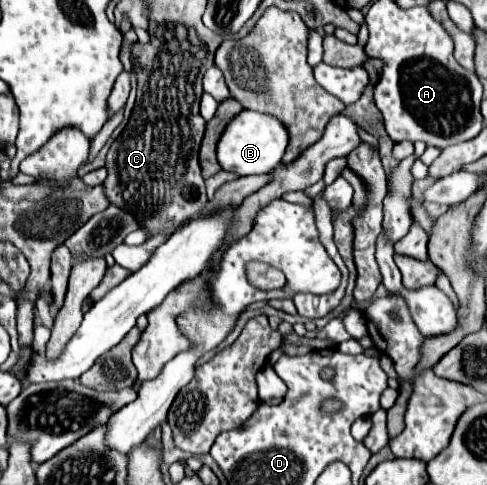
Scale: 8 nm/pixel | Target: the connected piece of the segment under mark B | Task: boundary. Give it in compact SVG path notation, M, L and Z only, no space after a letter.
M243 111L227 123L227 129L219 137L217 143L217 161L225 171L235 175L263 175L271 173L279 163L287 149L287 129L283 123L271 115L257 113L257 111Z

